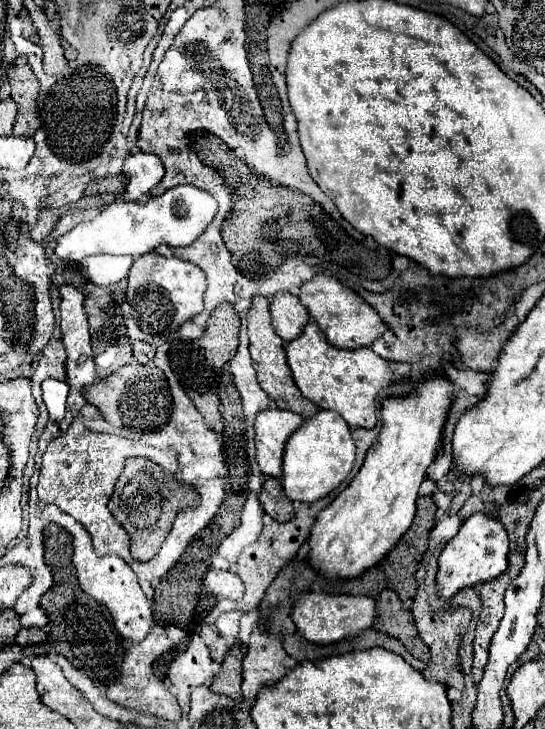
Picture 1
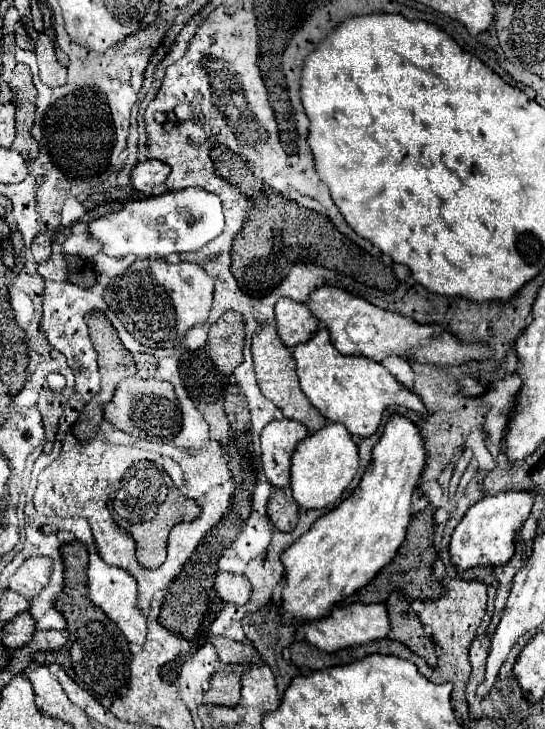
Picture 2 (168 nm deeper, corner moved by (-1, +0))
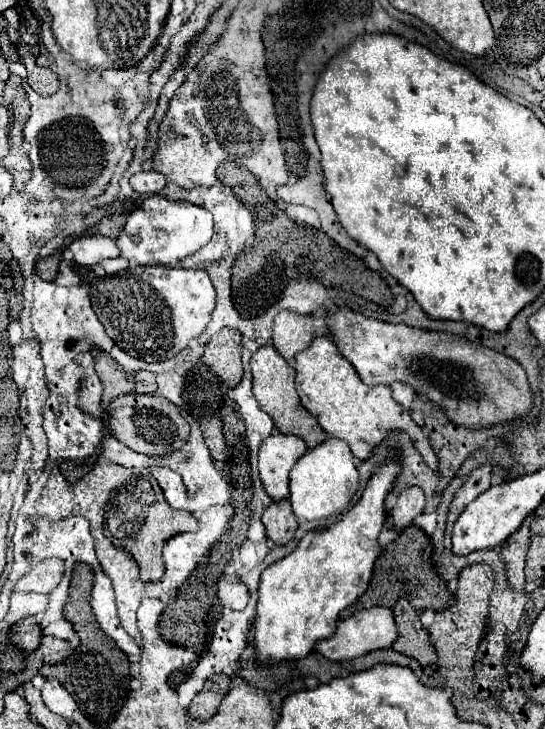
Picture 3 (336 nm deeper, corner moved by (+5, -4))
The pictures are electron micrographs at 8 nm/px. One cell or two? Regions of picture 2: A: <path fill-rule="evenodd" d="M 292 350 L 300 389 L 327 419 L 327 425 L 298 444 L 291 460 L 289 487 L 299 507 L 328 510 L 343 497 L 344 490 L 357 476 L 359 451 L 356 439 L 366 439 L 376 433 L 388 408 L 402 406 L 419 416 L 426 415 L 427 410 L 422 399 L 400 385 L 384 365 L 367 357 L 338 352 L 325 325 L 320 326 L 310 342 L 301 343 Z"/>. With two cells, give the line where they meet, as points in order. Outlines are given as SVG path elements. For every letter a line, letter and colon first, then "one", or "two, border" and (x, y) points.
A: two, border (327, 422), (340, 423), (355, 439)

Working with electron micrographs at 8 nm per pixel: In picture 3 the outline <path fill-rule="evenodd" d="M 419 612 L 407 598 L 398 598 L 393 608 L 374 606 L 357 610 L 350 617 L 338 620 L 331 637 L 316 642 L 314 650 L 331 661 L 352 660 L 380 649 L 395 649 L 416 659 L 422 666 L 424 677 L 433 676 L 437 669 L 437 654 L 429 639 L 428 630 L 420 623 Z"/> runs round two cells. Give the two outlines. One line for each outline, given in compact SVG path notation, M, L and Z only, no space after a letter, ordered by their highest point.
M405 597L398 598L391 610L398 632L398 638L391 648L416 659L422 666L424 677L433 676L437 669L437 654L430 642L428 630L420 623L420 613Z
M374 606L357 610L350 617L338 620L331 637L316 642L314 650L331 661L352 660L380 649L389 649L398 638L395 617L391 608Z

